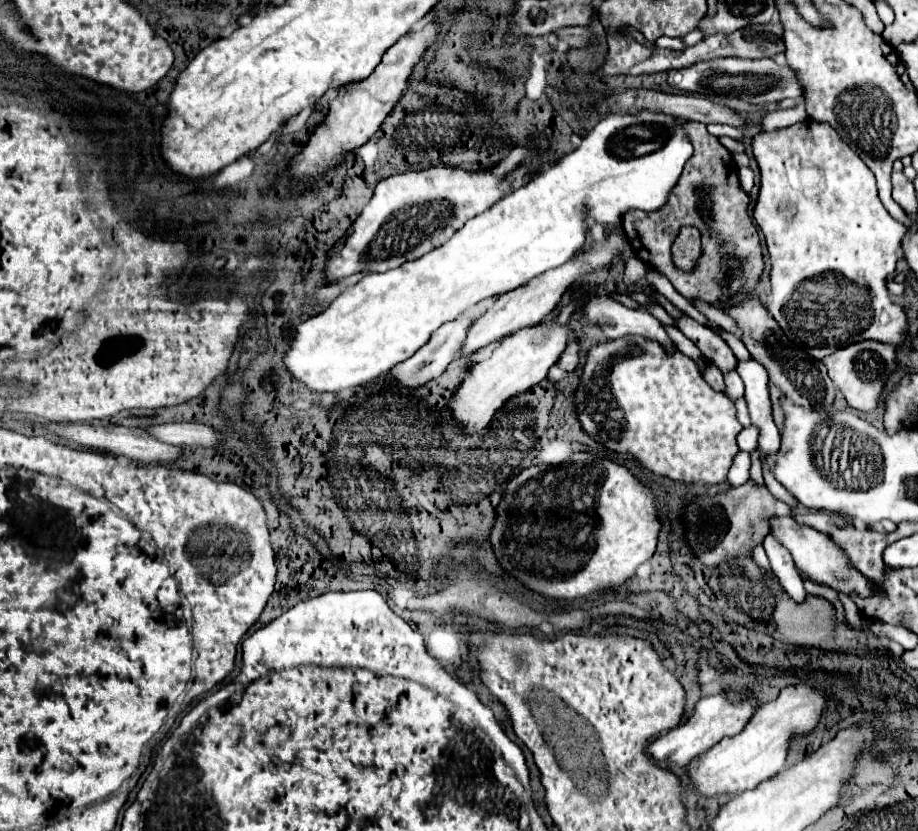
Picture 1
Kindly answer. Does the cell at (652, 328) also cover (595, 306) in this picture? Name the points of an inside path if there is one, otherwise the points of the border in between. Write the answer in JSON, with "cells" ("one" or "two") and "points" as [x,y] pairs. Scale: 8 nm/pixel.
{"cells":"one","points":[[624,314]]}

